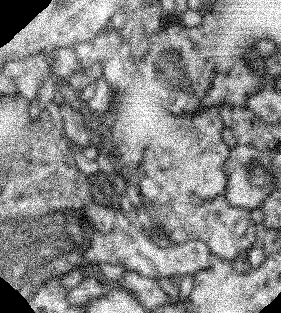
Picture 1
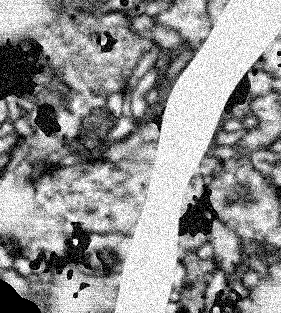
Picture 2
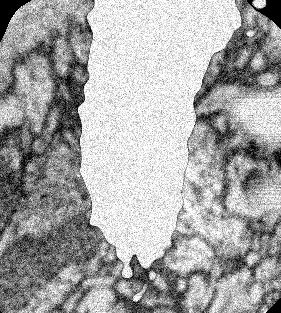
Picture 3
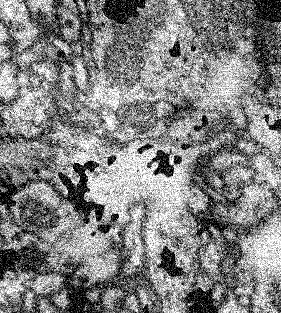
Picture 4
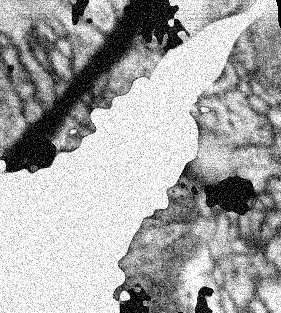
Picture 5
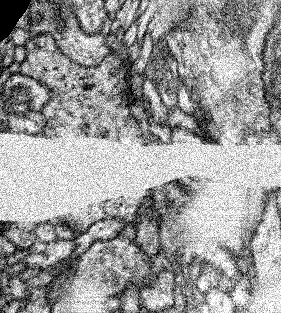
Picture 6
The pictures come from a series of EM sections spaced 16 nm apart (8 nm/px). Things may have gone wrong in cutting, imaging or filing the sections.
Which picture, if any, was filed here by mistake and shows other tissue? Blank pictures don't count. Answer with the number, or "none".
none

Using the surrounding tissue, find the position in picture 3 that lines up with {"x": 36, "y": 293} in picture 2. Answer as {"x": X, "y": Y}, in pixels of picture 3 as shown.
{"x": 278, "y": 249}

